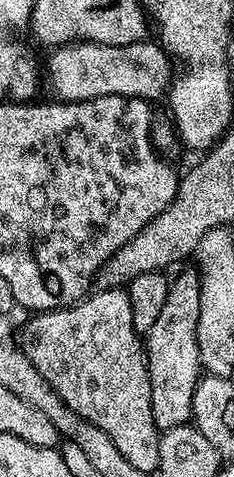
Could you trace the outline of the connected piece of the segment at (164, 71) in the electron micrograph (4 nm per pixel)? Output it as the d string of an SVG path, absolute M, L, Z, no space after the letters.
M145 39L129 45L99 45L81 41L59 46L48 61L46 85L52 88L53 98L64 103L89 101L95 97L136 97L156 103L172 88L174 61L155 40Z

